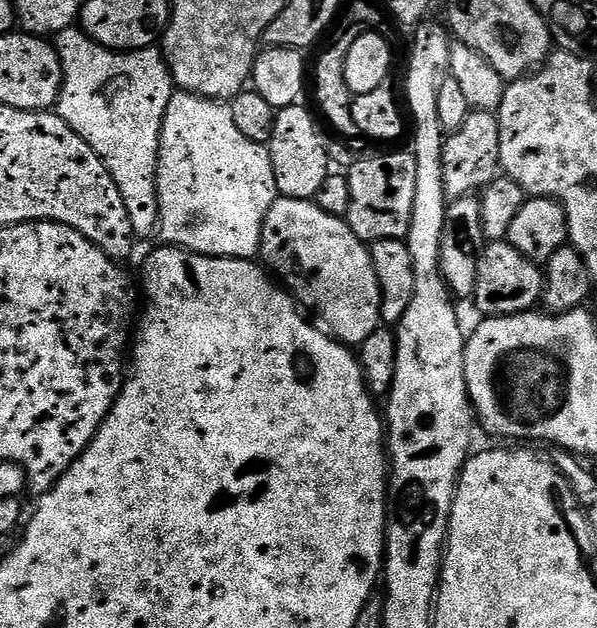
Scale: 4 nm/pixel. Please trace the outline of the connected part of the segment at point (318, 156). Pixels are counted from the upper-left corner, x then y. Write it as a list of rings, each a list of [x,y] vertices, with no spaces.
[[[298,102],[278,111],[275,130],[271,134],[267,147],[271,158],[271,170],[275,170],[278,193],[296,200],[313,200],[319,194],[319,186],[323,186],[323,178],[331,175],[331,163],[325,149],[326,137],[321,136],[320,130],[317,129],[318,117],[316,115],[313,117],[303,105],[304,103]]]

